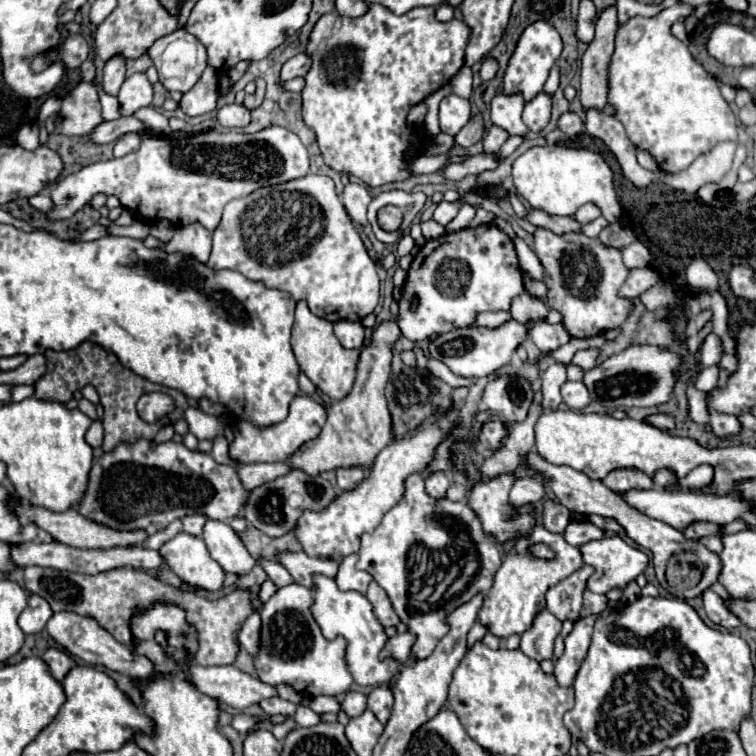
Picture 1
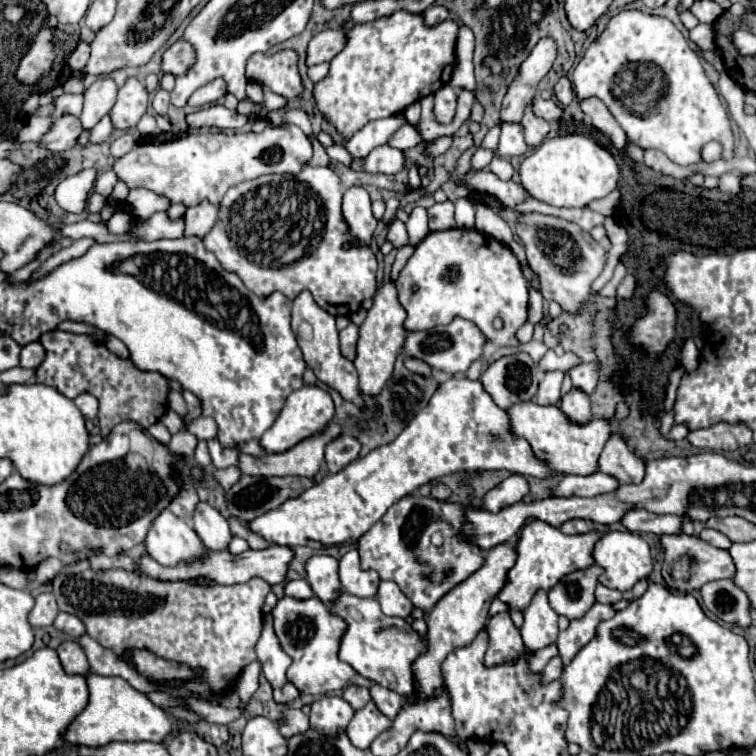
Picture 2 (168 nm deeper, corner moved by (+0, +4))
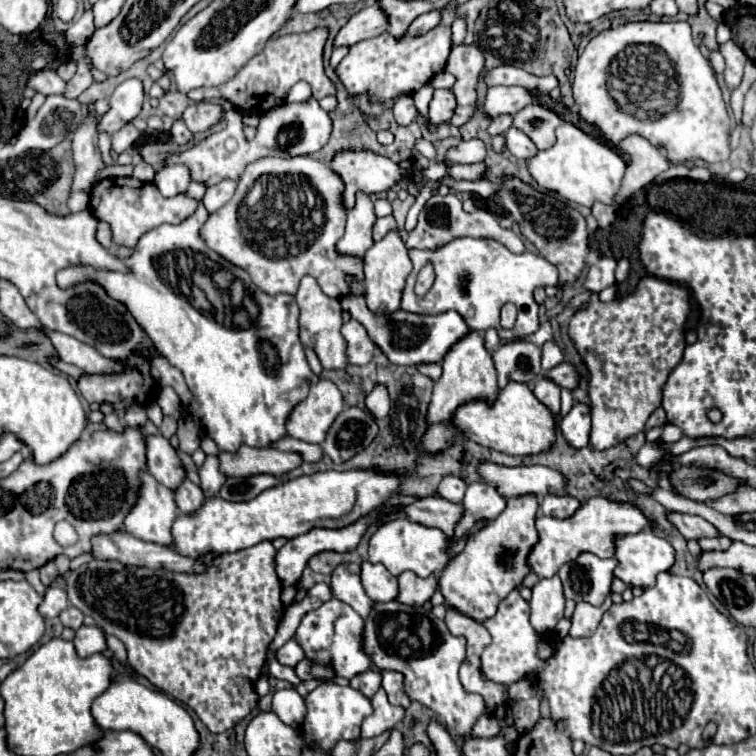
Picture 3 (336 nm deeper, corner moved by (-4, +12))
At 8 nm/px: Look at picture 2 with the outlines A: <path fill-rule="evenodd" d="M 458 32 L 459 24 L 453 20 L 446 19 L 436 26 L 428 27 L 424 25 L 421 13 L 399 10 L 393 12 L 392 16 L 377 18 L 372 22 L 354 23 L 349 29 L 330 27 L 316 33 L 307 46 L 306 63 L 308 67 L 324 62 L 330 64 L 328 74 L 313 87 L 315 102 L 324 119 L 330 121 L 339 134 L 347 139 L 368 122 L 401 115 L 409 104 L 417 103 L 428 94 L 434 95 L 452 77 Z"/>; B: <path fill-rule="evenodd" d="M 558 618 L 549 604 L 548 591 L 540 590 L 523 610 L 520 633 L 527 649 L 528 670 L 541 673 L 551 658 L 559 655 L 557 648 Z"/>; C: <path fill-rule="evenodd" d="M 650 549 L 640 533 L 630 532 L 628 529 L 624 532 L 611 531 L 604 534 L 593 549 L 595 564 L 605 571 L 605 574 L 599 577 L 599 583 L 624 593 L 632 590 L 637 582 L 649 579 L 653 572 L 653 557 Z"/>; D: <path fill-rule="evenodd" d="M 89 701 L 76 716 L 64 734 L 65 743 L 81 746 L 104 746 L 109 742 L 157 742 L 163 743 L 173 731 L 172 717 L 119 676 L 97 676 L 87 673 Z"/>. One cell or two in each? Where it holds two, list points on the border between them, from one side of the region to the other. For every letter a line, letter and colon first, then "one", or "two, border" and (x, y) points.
A: two, border (346, 29), (347, 41), (344, 47), (329, 62)
B: two, border (556, 643), (550, 643), (527, 653)
C: one
D: one

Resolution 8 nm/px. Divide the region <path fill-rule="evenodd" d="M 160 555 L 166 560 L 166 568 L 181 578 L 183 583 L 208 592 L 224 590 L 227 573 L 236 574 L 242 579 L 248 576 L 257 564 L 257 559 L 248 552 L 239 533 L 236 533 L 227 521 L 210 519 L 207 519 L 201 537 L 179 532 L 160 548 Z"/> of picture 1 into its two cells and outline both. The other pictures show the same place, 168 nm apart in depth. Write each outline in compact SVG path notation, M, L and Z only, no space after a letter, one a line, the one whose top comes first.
M207 519L201 539L208 547L212 559L224 569L224 573L236 574L242 579L257 564L257 559L248 552L239 533L227 521Z
M179 532L160 548L160 555L166 560L166 568L183 583L208 592L225 589L227 573L212 559L201 537Z

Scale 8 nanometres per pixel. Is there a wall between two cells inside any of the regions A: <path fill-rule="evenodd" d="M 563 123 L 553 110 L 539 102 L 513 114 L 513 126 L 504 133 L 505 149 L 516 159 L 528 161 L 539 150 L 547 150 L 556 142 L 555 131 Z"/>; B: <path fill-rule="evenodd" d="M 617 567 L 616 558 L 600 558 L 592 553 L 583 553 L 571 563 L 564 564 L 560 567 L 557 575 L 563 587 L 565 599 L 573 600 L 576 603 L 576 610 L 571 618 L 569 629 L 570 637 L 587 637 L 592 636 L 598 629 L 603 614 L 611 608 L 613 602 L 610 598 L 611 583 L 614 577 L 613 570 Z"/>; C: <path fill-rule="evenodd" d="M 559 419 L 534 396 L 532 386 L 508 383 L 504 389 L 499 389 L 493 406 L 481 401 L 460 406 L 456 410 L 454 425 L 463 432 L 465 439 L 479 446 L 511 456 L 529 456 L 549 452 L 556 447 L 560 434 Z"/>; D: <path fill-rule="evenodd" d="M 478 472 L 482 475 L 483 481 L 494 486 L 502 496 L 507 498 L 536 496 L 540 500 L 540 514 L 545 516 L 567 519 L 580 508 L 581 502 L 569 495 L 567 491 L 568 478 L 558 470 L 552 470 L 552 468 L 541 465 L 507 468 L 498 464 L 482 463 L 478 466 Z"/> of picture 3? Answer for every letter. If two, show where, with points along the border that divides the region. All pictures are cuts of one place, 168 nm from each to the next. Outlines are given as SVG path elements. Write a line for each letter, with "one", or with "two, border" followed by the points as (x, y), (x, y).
A: two, border (513, 125), (527, 137), (538, 150)
B: two, border (609, 596), (598, 606), (587, 602), (577, 603)
C: one
D: two, border (568, 495), (549, 494), (543, 495), (539, 499)

